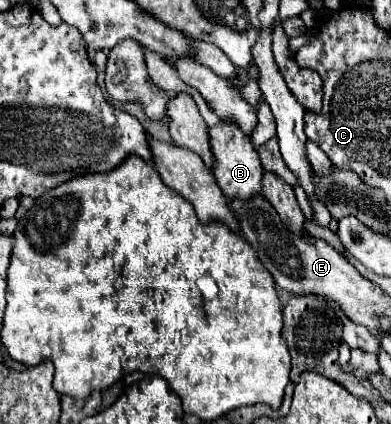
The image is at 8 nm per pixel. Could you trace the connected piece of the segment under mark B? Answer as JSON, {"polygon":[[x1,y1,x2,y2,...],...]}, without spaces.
{"polygon":[[212,127,210,129,210,145,212,153,216,159,216,167,212,169,216,183,224,191,228,199,242,199,248,201,256,195,262,195,262,177,264,177,264,167,258,157,258,151,250,143,248,135,244,135,238,127]]}

